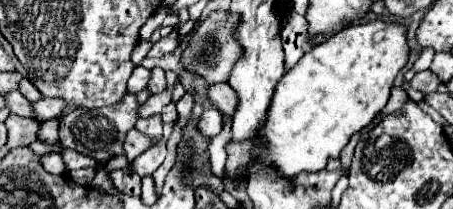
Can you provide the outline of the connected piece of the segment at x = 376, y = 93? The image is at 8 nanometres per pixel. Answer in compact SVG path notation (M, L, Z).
M365 21L327 37L323 43L311 47L301 61L285 73L275 89L267 123L261 127L261 139L267 141L269 153L265 161L273 163L281 175L293 177L301 171L319 171L325 167L329 157L339 157L341 149L349 143L351 135L367 127L375 115L385 107L389 91L397 73L407 65L409 45L407 27L397 21Z

